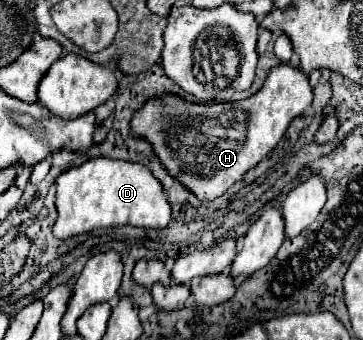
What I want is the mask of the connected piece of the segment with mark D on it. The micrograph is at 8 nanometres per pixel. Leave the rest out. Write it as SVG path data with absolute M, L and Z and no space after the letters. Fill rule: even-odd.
M88 159L56 179L58 221L52 227L54 237L68 239L102 227L144 227L164 229L170 223L170 203L162 193L160 181L144 167L118 159Z

